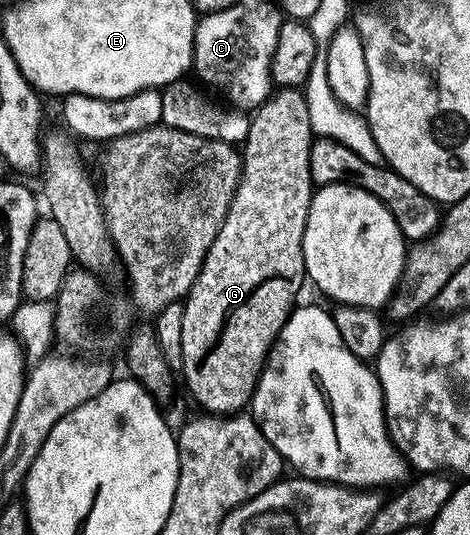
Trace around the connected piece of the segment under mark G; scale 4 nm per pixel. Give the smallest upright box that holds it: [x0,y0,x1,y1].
[180,87,316,415]

